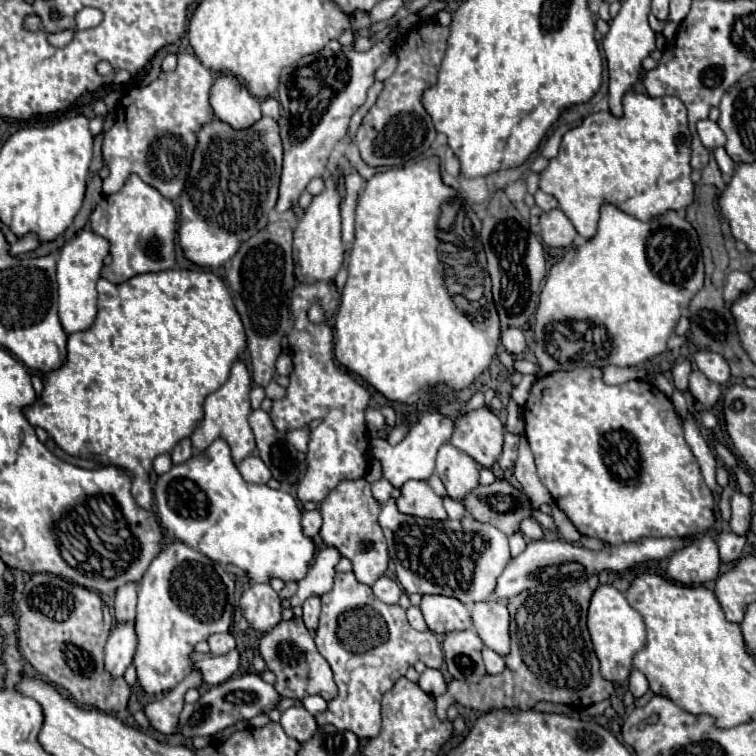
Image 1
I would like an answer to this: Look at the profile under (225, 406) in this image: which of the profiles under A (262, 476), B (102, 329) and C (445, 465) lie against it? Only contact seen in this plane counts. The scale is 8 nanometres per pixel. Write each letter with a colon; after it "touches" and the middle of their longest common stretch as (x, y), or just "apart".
A: touches (247, 456)
B: touches (210, 393)
C: apart

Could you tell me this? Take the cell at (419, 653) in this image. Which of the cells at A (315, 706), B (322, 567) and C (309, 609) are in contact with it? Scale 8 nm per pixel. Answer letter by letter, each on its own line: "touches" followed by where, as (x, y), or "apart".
A: touches (322, 710)
B: touches (332, 585)
C: touches (319, 614)

